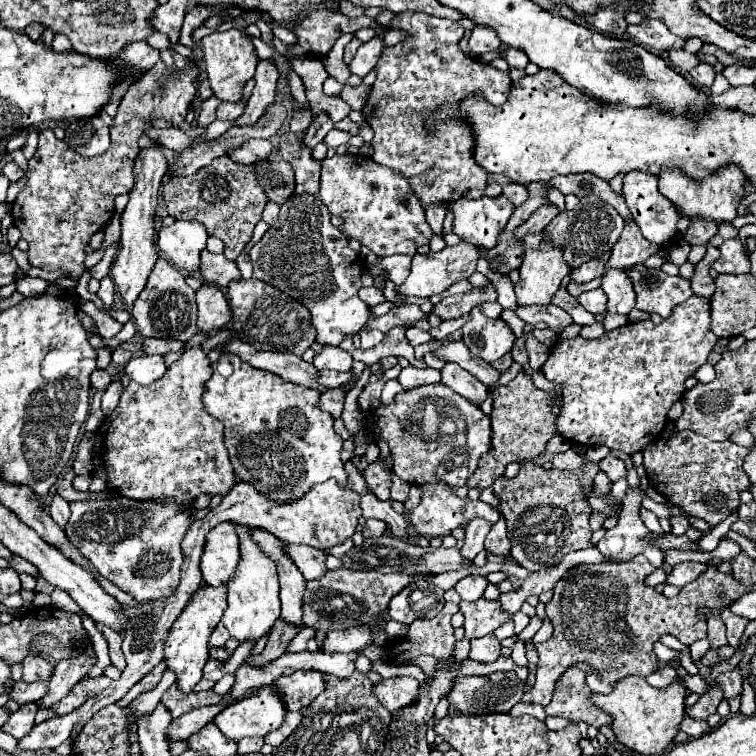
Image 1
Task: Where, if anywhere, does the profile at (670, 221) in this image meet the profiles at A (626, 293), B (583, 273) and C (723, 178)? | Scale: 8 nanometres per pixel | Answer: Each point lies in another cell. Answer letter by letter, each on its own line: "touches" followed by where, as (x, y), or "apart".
A: apart
B: apart
C: touches (667, 198)

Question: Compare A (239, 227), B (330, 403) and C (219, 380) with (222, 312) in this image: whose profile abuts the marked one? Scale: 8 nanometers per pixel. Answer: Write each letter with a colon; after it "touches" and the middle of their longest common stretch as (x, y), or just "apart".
A: apart
B: apart
C: apart

